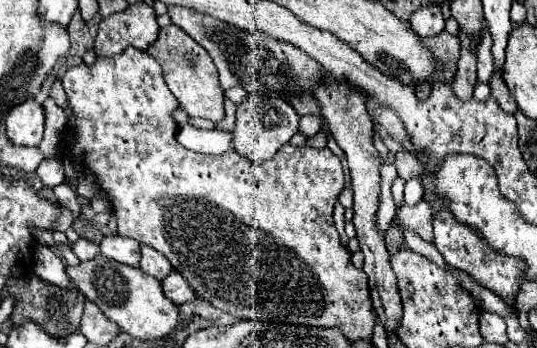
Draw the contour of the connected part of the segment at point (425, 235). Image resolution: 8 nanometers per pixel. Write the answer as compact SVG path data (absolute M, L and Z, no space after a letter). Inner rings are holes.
M418 201L418 205L402 205L398 217L394 219L394 223L398 227L410 227L412 231L416 231L424 241L434 241L434 233L432 233L432 215L434 209L428 201Z

